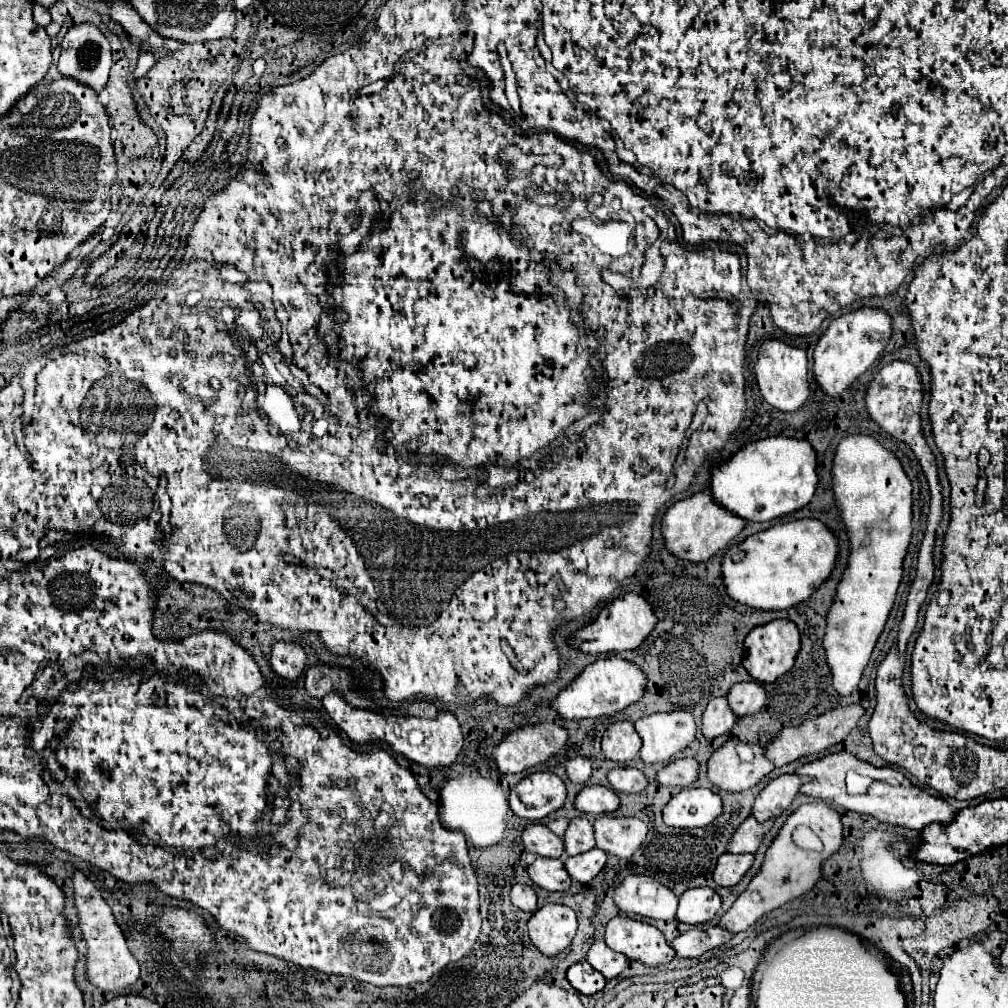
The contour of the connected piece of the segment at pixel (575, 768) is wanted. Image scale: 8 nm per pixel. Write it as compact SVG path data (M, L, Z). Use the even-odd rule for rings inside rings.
M575 757L571 761L567 761L567 777L573 781L573 783L579 783L579 785L585 785L593 773L591 769L591 763L587 757Z

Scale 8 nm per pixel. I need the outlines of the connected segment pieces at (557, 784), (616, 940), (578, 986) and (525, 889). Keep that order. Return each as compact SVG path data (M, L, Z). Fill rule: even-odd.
M533 773L521 779L509 795L515 815L527 821L539 821L563 807L567 799L565 783L555 773Z
M619 915L613 917L605 931L605 943L623 953L627 959L645 965L665 965L675 957L675 949L665 941L663 933L649 923Z
M587 961L571 965L567 971L567 979L569 979L571 987L583 995L593 995L593 993L601 991L607 983L605 977L599 971L595 971Z
M517 883L517 885L513 885L513 889L511 889L511 903L513 903L515 907L519 907L521 911L533 913L533 911L537 909L535 891L533 891L529 885Z

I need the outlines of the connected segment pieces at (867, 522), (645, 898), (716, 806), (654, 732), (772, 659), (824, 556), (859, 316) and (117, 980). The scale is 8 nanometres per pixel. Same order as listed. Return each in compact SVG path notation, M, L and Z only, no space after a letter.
M851 435L839 443L835 453L833 491L847 525L851 555L847 561L847 571L843 573L843 579L837 587L835 603L831 605L831 617L827 617L823 647L827 651L827 661L833 673L833 685L837 693L851 695L863 677L863 671L871 659L871 651L875 649L879 635L885 629L903 577L903 561L913 535L913 485L893 451L889 451L869 435Z
M629 875L613 895L617 907L625 913L671 921L677 913L679 897L647 875Z
M683 789L663 807L663 821L679 829L711 825L723 815L723 801L711 789Z
M669 711L655 713L635 721L635 729L643 739L641 759L645 763L665 763L669 757L695 741L697 725L691 713Z
M789 619L771 621L771 623L755 627L755 631L751 631L751 635L747 635L747 641L745 641L747 655L743 659L743 665L753 675L755 681L773 683L777 677L781 677L783 673L787 673L793 667L799 647L801 647L801 637L799 637L799 629L793 621L789 621Z
M819 519L777 523L733 545L723 557L723 579L733 599L753 609L789 609L807 601L833 573L839 539Z
M861 307L833 319L829 329L821 335L813 353L813 373L821 389L831 397L841 395L861 373L865 373L875 363L875 359L889 343L891 335L893 321L889 313L875 307Z
M71 875L73 883L73 905L77 909L79 917L79 931L83 933L83 939L87 943L87 955L85 955L85 979L89 985L101 989L103 993L117 993L123 989L129 989L139 979L139 963L127 949L125 937L115 923L115 917L101 897L99 889L85 877L85 875Z

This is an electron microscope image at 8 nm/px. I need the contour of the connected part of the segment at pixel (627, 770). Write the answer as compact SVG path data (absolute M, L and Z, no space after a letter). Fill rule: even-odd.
M617 767L609 771L607 779L617 793L639 793L649 785L645 773L635 767Z

